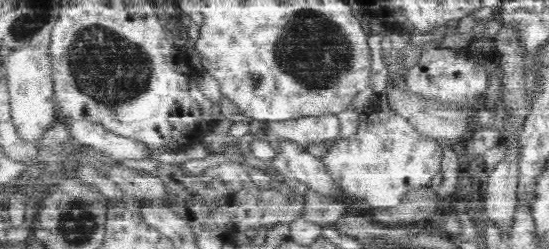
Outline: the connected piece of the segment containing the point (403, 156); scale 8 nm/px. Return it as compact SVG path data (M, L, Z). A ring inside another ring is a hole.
M385 91L372 97L360 118L362 120L358 132L348 138L340 137L334 145L329 146L328 153L322 157L330 174L342 182L346 195L356 197L359 203L367 208L395 207L401 203L407 191L430 184L434 175L441 171L443 147L433 138L417 131L406 116L394 111L394 108L389 105L389 95Z

